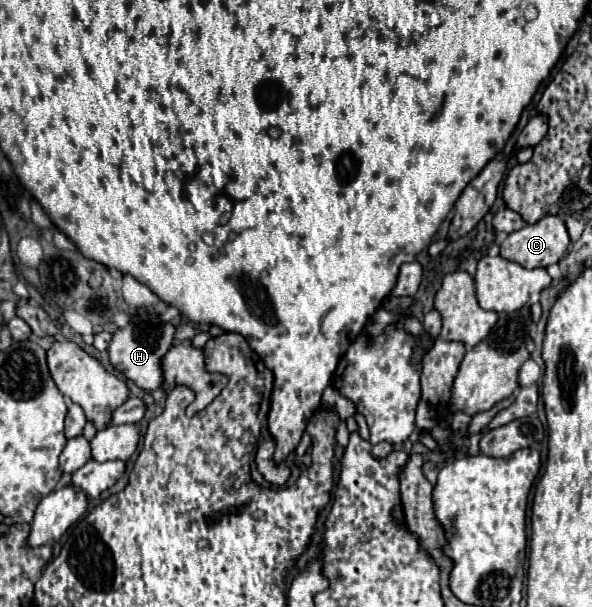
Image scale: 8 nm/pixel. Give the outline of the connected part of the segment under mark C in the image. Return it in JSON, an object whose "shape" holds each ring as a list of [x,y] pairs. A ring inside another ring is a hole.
{"shape":[[[545,215],[533,225],[525,225],[519,231],[509,233],[499,249],[501,257],[519,263],[525,269],[549,267],[559,263],[569,245],[569,233],[563,219]]]}

